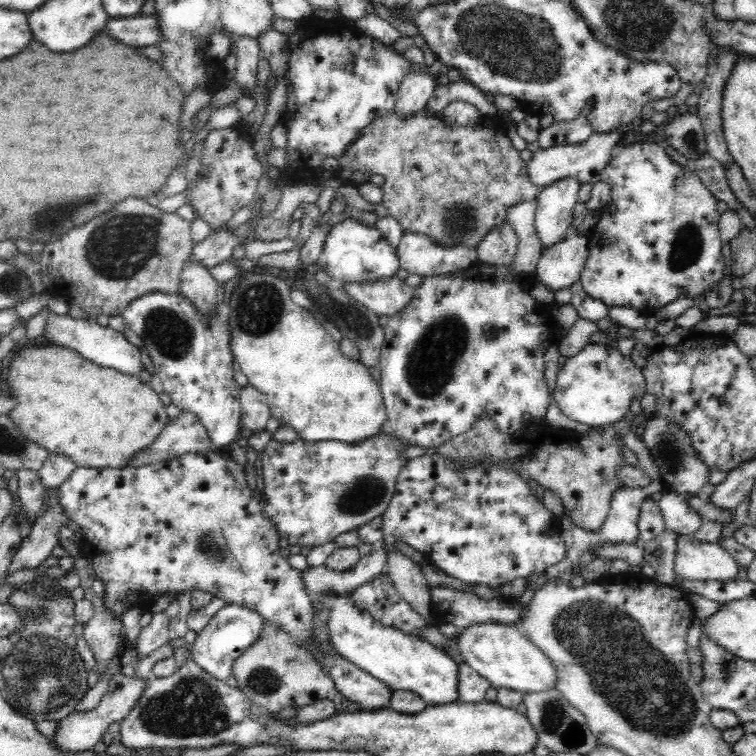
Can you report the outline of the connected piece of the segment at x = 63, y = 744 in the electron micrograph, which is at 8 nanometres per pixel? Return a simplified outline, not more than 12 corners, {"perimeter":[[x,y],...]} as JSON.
{"perimeter":[[118,673],[100,706],[59,720],[62,753],[92,751],[112,722],[144,694],[146,681]]}

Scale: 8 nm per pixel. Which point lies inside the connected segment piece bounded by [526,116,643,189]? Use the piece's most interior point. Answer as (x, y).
(586, 161)

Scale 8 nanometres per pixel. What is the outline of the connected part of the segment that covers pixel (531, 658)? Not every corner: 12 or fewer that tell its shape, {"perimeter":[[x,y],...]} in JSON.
{"perimeter":[[512,624],[456,634],[462,661],[494,688],[554,688],[550,659]]}

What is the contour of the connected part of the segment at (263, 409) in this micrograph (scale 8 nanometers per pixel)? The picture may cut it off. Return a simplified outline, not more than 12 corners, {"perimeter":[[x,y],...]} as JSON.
{"perimeter":[[248,384],[239,394],[241,428],[266,430],[265,394]]}

